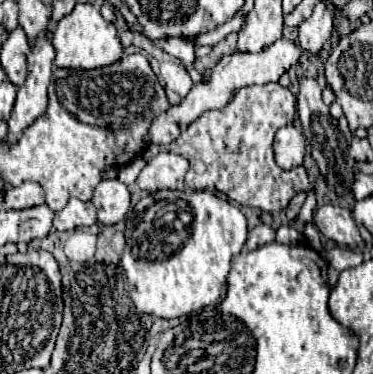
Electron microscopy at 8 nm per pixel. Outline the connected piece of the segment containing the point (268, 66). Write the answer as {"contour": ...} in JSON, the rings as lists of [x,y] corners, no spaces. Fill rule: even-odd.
{"contour":[[[281,37],[273,45],[265,47],[259,53],[241,53],[241,51],[235,51],[233,55],[223,55],[207,71],[207,79],[201,81],[201,83],[195,83],[193,89],[189,91],[189,95],[183,97],[179,105],[171,105],[167,111],[163,111],[161,115],[157,115],[151,121],[149,133],[145,137],[145,149],[153,147],[153,145],[169,145],[173,139],[177,139],[181,135],[181,131],[189,123],[193,123],[195,119],[199,119],[201,113],[211,111],[211,109],[223,109],[235,97],[235,91],[239,91],[243,87],[251,87],[251,85],[271,83],[271,81],[277,83],[283,73],[287,73],[291,67],[295,67],[299,63],[301,53],[303,53],[303,49],[301,49],[299,43]]]}

